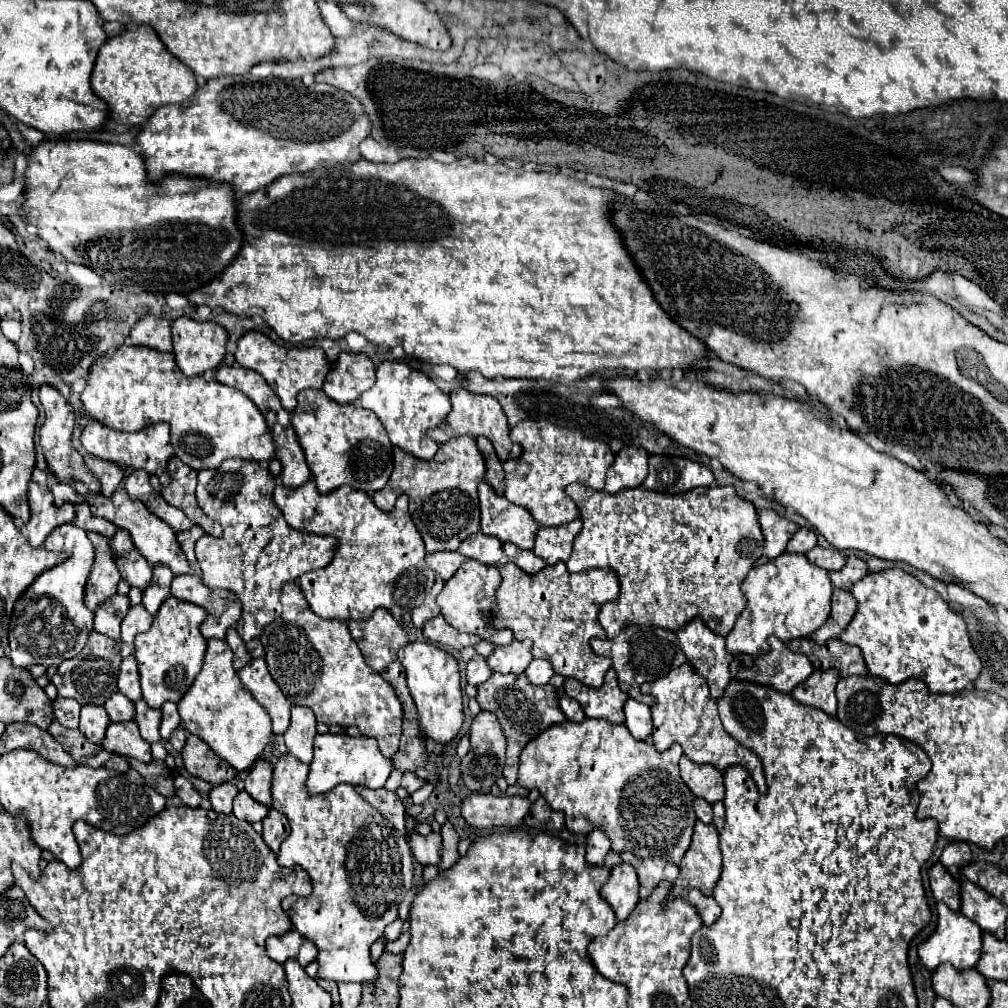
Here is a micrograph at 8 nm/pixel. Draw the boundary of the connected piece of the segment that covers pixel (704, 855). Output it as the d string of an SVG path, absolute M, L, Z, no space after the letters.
M697 820L691 848L685 852L681 860L679 878L673 884L671 896L683 898L691 888L699 888L703 894L711 896L719 876L721 876L719 834L713 824L703 824Z

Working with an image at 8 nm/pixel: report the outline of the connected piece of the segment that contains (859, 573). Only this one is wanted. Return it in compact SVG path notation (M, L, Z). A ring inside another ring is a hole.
M849 556L839 572L829 572L833 588L841 588L841 590L851 590L851 586L863 576L867 576L867 564L857 556Z

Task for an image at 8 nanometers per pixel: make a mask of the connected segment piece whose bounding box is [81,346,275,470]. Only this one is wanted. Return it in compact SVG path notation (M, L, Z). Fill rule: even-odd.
M121 346L111 356L103 356L95 360L89 368L87 386L81 394L81 402L91 418L121 432L137 432L147 424L167 422L171 426L171 444L175 456L193 470L219 468L219 464L227 458L243 458L255 462L269 462L271 458L275 458L275 448L273 448L275 444L255 404L251 404L251 400L247 400L243 392L235 392L233 388L219 384L215 378L183 376L171 352L159 352L145 346Z

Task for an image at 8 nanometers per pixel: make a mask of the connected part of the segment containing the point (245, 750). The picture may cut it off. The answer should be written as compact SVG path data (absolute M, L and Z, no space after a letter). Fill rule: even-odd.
M207 640L205 664L189 692L179 702L183 726L199 736L219 758L235 770L247 770L271 740L271 718L257 698L241 684L233 668L233 652L225 640Z

